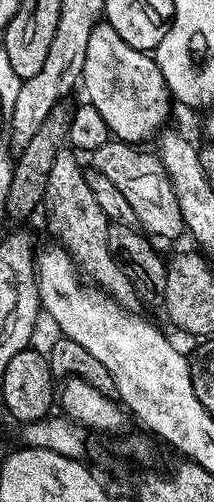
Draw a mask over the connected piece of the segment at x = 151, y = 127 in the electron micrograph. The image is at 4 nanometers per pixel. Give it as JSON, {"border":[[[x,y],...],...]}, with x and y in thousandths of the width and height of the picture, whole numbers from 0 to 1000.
{"border":[[[495,44],[449,48],[421,60],[421,86],[402,90],[402,131],[383,153],[383,175],[411,181],[407,205],[430,207],[439,219],[458,219],[458,227],[477,227],[509,265],[537,277],[575,279],[584,287],[636,291],[659,285],[650,279],[692,279],[710,269],[715,277],[766,251],[757,247],[785,231],[794,193],[776,155],[757,155],[757,139],[729,129],[724,118],[696,106],[626,100],[626,92],[570,84],[570,76],[551,76],[551,60],[533,60],[533,52]]]}

